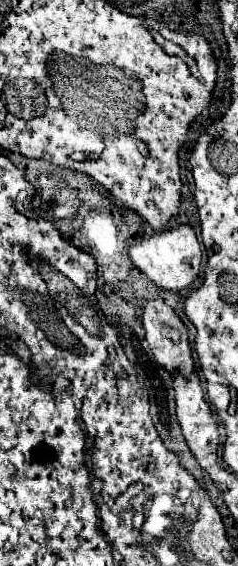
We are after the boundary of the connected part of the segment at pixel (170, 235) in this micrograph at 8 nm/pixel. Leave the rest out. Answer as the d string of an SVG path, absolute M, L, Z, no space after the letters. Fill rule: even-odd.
M179 226L175 230L143 236L137 244L131 246L129 258L149 280L155 282L157 288L167 292L181 292L191 288L201 272L201 246L191 226Z

